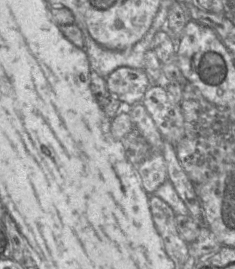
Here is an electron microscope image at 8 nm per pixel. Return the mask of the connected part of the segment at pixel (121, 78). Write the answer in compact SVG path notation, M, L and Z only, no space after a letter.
M119 67L105 78L107 90L124 104L124 109L141 103L152 84L144 69Z

